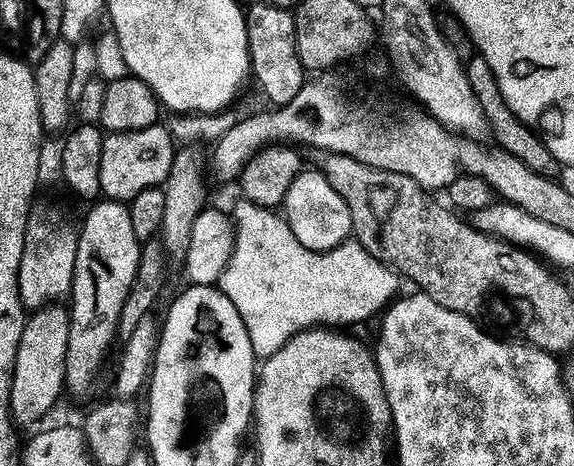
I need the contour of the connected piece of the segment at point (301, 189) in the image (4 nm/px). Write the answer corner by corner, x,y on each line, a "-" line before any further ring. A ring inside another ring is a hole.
316,169
299,172
288,187
282,204
284,218
300,245
319,253
330,251
345,242
352,233
351,213
344,199
334,190
331,183

